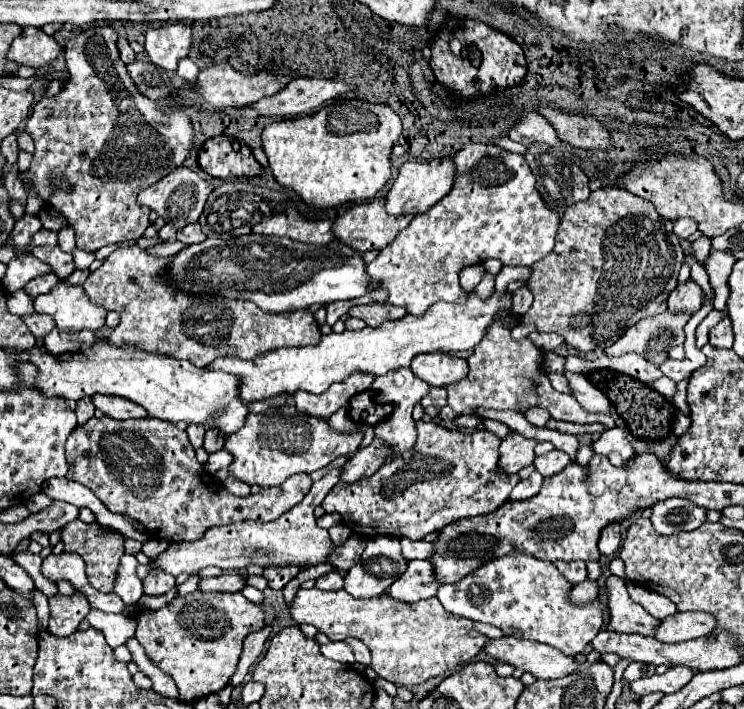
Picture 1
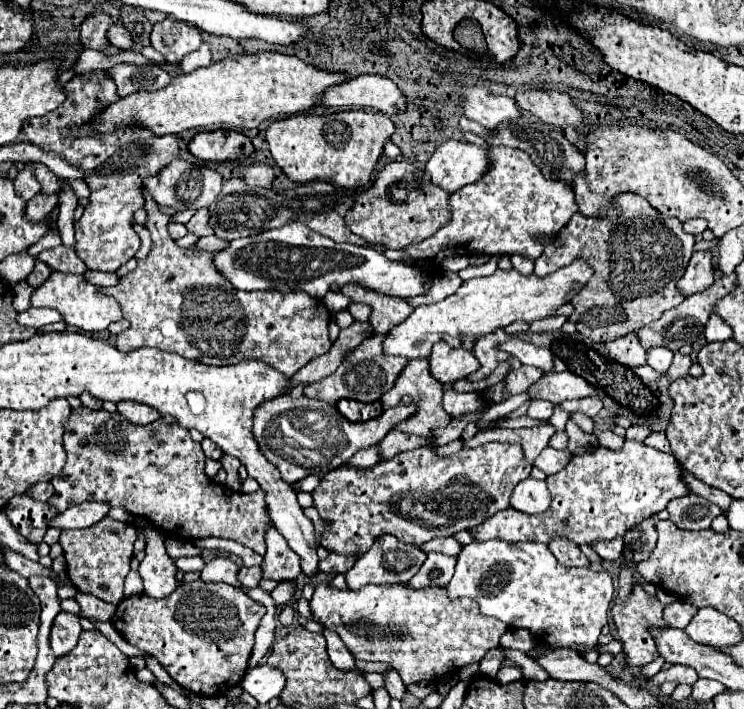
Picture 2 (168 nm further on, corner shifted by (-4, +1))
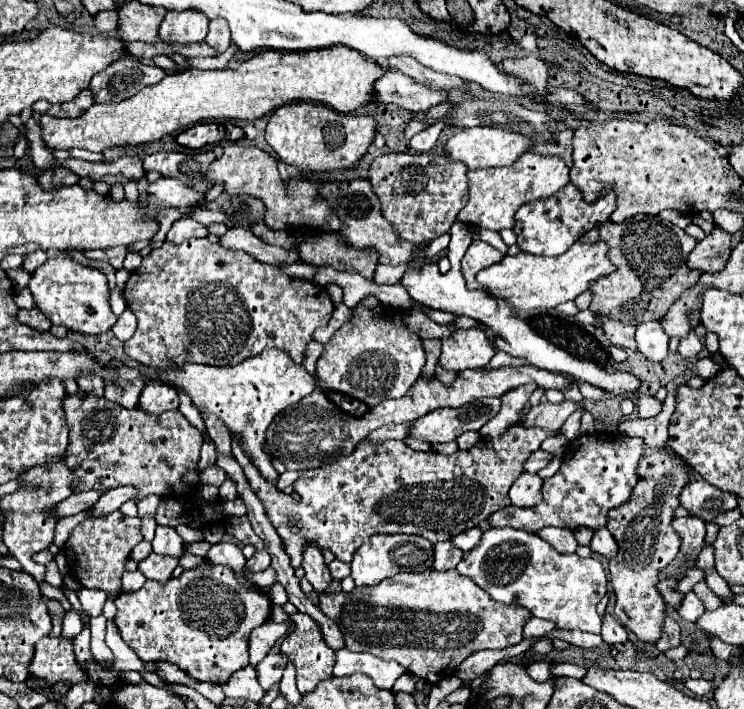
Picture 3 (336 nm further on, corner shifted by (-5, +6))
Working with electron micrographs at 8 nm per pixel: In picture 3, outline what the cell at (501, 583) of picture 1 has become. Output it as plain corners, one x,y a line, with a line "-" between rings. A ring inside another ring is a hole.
502,527
488,529
480,543
462,555
456,571
464,577
470,577
492,597
492,601
502,605
520,605
528,609
532,617
552,621
556,629
600,633
602,621
596,613
596,605
608,591
608,579
602,563
594,557
582,559
576,553
562,555
538,535

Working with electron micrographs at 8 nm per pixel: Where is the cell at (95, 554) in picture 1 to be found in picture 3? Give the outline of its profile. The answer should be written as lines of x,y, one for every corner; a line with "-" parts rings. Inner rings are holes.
116,511
106,517
84,519
78,527
74,527
66,541
66,557
74,579
88,589
100,589
116,597
122,591
122,575
126,571
126,561
130,559
130,551
140,541
142,533
138,517
126,517

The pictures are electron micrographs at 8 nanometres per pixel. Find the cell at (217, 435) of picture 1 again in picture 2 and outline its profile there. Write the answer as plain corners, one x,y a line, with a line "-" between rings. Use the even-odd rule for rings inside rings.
205,438
205,440
201,442
201,446
203,446
203,452
205,452
205,456
207,456
207,458
219,460
219,458
221,458
221,454
223,454
223,450
221,450
215,442
211,442
209,438

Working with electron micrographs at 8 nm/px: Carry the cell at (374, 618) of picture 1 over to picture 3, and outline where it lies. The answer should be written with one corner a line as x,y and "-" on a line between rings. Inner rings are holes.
450,569
450,571
424,571
424,573
398,573
396,577
388,577
384,579
380,585
374,585
374,587
358,587
354,589
352,593
320,593
320,611
330,617
332,621
336,621
336,625
342,629
342,633
346,635
346,647
350,651
358,651
358,653
370,653
370,655
376,655
380,659
386,659
386,661
398,661
400,665
406,667
406,671
422,677
426,683
430,685
436,685
440,679
444,677
450,677
454,675
454,669
468,657
472,655
474,651
482,651
482,649
504,649
508,645
516,645
522,641
522,627
524,623
530,619
530,613
518,605
500,605
496,601
492,601
488,597
488,593
484,589
480,589
472,579
468,577
462,577
458,575
456,569

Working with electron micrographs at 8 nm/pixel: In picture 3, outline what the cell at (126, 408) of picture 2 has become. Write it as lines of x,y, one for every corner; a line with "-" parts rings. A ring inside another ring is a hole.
148,383
140,393
140,411
160,415
164,411
178,409
178,393
176,389
160,383

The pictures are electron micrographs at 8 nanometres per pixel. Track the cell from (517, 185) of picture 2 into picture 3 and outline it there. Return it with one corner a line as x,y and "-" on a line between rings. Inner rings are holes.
524,153
524,157
518,157
516,165
510,167
468,171
470,199
456,219
470,229
490,229
490,231
514,229
516,211
530,201
540,201
556,195
570,183
568,173
570,169
560,157
536,155
536,153

